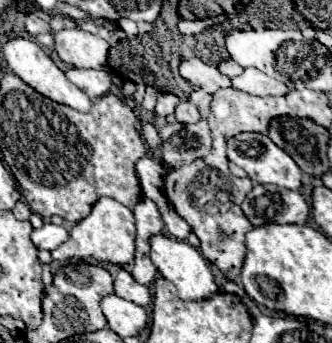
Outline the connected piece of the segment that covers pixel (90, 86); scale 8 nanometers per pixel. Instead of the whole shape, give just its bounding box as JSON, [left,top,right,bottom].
[66,68,110,98]

